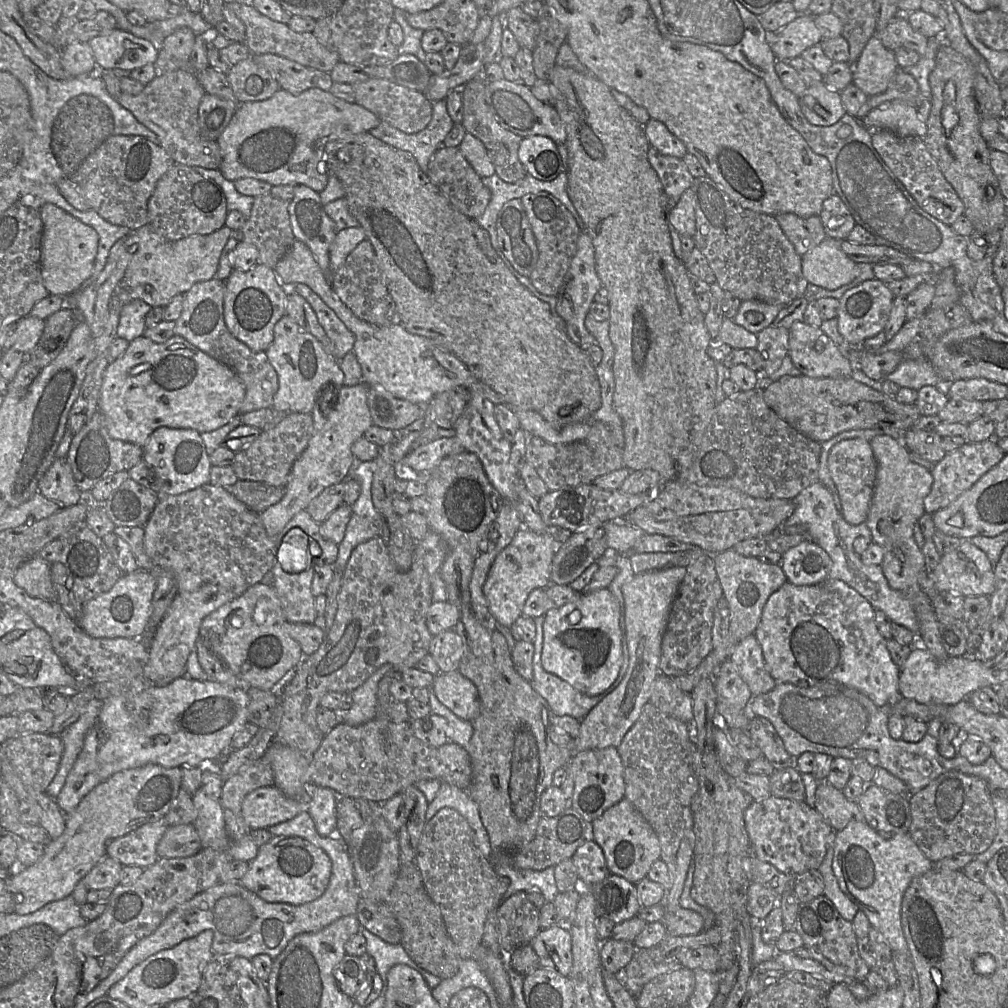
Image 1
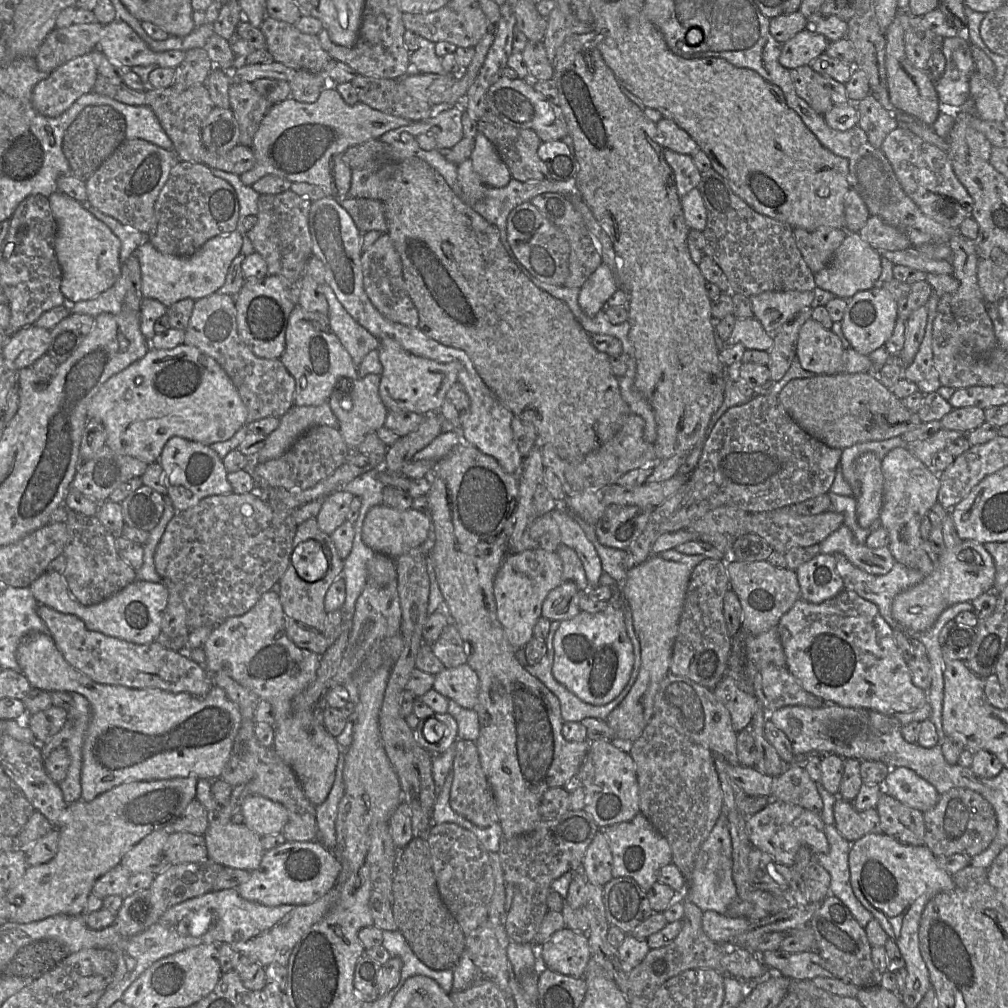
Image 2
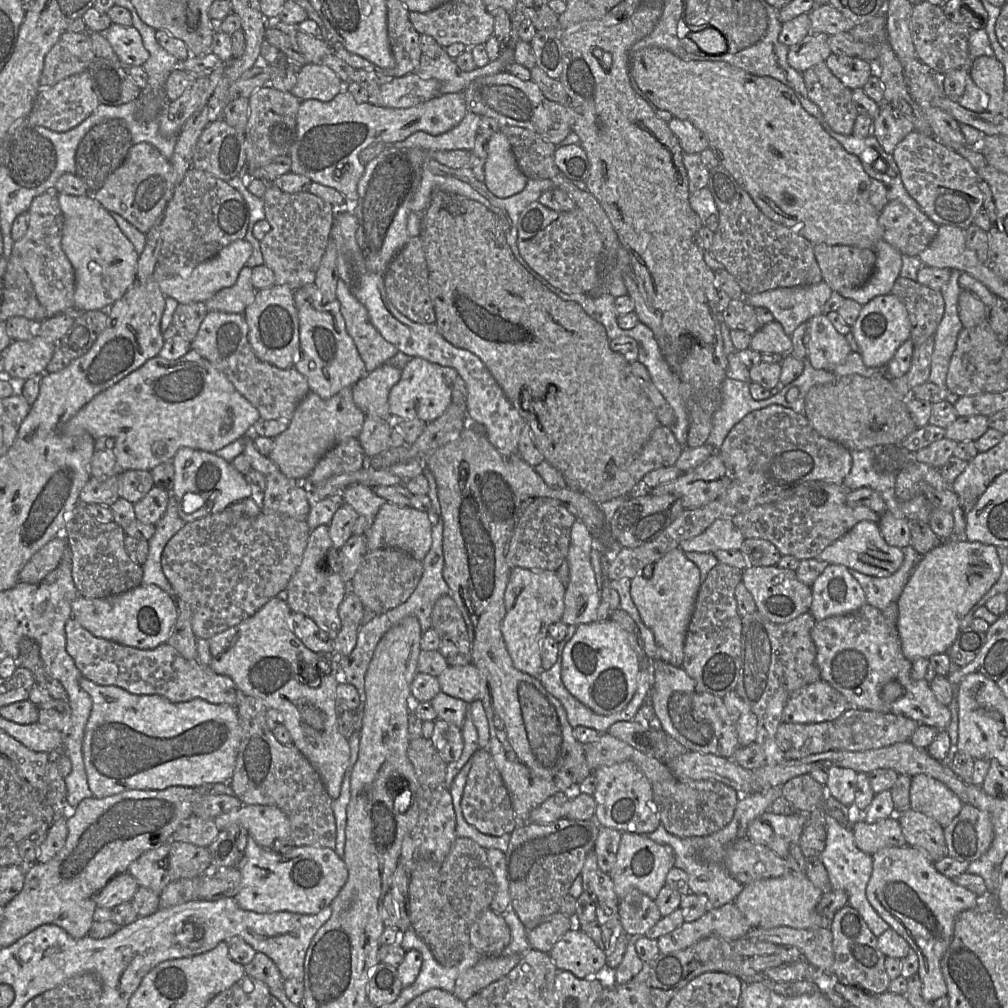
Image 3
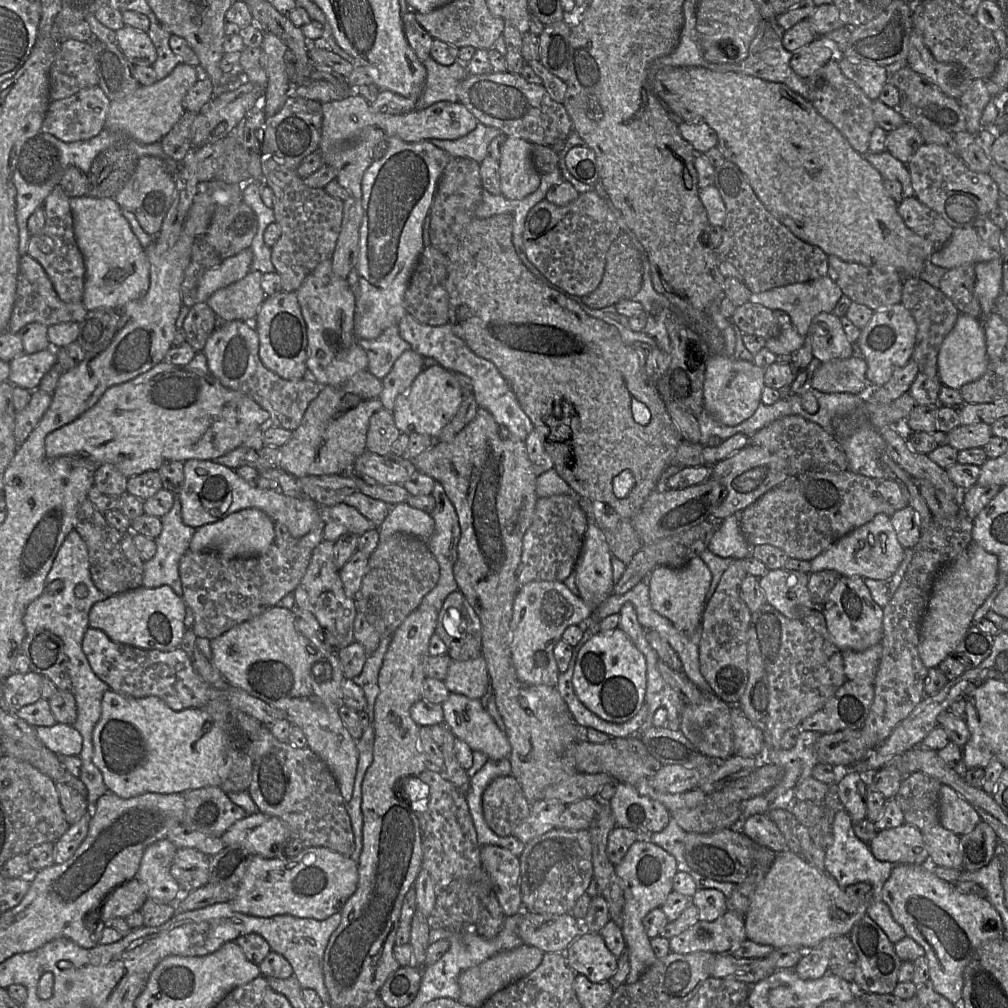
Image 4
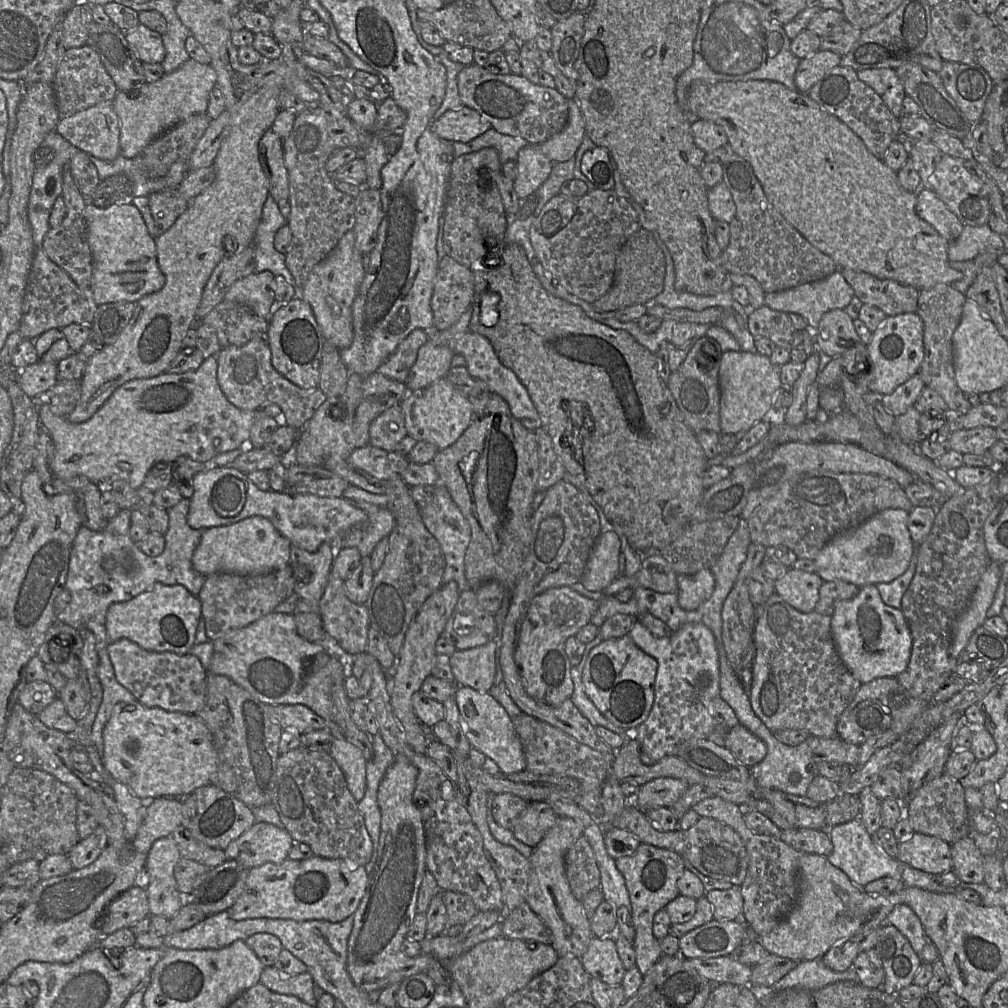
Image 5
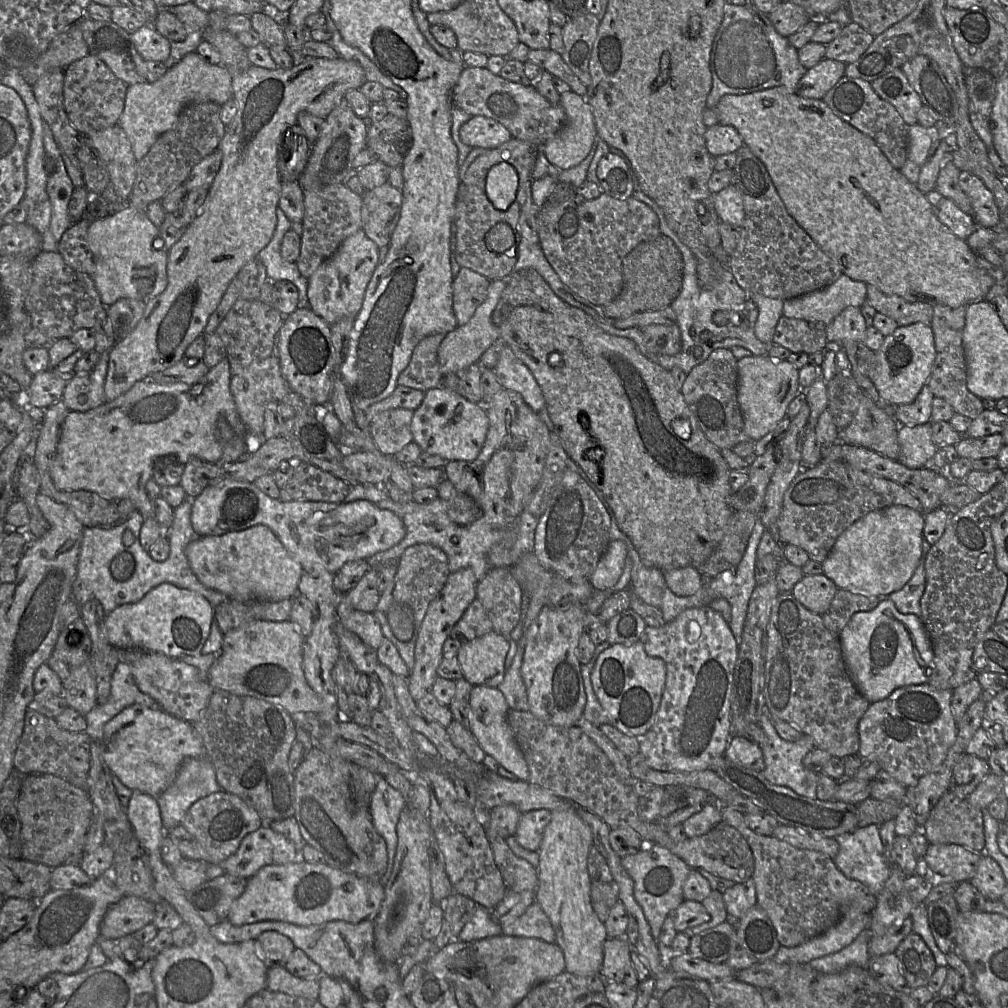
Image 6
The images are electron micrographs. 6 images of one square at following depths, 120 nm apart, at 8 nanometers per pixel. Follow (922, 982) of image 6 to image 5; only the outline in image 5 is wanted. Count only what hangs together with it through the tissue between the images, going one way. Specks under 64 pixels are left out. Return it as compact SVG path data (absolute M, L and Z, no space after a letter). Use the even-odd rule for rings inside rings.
M891 924L880 927L881 935L874 949L882 961L885 979L878 987L886 993L897 995L901 989L913 983L923 961L896 927Z

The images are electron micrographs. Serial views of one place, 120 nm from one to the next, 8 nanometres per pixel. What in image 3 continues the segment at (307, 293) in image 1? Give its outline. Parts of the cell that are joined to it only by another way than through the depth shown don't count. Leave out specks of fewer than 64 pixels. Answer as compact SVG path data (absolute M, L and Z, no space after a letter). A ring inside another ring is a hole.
M339 279L336 299L340 302L340 311L345 320L347 333L353 339L361 356L366 373L369 373L396 355L399 351L386 341L369 319L366 307L350 292L346 284Z

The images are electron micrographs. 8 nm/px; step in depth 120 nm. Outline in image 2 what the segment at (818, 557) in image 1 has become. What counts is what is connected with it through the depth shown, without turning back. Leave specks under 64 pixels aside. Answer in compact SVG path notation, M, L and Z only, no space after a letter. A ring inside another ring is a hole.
M820 552L801 564L795 573L802 598L810 603L822 603L845 589L843 579L836 569L836 558L831 554Z

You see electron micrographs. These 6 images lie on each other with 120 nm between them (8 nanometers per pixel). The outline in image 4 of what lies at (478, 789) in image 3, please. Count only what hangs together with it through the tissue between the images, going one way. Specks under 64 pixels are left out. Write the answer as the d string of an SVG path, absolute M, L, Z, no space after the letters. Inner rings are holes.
M500 776L492 780L482 794L483 815L487 825L499 836L510 836L528 815L531 804L527 801L517 779Z

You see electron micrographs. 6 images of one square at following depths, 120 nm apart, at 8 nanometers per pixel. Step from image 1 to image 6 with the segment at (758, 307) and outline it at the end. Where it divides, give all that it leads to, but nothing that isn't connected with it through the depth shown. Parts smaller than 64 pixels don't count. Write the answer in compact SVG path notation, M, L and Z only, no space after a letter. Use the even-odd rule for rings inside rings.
M842 274L832 284L798 297L784 300L783 315L829 325L848 307L861 307L867 298L867 284Z

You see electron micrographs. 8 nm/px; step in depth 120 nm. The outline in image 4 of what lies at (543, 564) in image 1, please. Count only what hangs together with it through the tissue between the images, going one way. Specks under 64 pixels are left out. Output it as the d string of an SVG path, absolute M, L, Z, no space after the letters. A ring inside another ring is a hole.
M533 581L521 586L514 599L513 617L510 623L510 652L519 680L529 685L556 687L560 674L553 654L556 643L562 640L563 632L567 627L589 623L595 610L581 597L572 593L563 582Z

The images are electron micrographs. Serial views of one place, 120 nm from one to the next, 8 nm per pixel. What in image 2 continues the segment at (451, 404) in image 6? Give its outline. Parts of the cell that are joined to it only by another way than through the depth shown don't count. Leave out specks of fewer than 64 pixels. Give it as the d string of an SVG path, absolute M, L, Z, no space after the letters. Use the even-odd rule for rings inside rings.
M381 339L378 354L382 365L379 395L388 410L421 415L438 413L448 390L458 381L459 366L456 363L438 363L415 356L394 339Z

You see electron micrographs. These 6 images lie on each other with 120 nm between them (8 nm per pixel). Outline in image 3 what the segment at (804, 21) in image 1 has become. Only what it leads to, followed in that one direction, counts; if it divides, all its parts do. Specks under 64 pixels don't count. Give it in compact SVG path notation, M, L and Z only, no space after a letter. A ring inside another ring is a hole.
M808 34L802 41L789 47L787 62L796 71L803 73L811 67L825 62L832 54L828 35Z

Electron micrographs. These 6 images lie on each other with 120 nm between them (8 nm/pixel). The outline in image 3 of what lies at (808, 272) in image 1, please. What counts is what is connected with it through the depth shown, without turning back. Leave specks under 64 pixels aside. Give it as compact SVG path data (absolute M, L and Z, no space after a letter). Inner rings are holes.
M884 240L876 243L874 253L875 267L868 281L859 288L841 289L842 297L865 305L874 297L891 294L894 282L900 277L902 254Z

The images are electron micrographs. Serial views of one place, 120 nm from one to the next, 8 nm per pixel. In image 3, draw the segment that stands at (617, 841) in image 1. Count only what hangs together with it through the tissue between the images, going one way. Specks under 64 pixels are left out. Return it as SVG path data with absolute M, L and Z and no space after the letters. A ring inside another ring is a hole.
M622 832L616 862L609 873L619 902L634 889L655 900L666 885L667 874L674 863L675 855L670 846L654 842L646 834Z

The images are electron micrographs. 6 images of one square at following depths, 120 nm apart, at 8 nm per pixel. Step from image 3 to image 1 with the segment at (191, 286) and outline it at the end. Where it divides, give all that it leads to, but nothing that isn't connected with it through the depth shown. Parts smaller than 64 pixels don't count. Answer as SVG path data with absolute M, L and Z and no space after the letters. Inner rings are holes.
M149 223L126 238L129 261L121 286L129 291L131 300L140 299L151 307L165 307L177 294L186 293L194 284L215 278L223 248L232 229L223 226L209 234L194 234L179 240L167 240L157 234Z

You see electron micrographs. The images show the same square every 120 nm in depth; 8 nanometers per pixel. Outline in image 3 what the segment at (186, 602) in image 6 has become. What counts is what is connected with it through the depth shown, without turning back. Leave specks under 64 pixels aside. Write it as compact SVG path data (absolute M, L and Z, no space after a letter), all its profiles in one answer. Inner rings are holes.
M139 585L123 594L99 599L78 596L71 602L71 611L94 636L143 650L165 644L178 615L175 601L156 585Z

